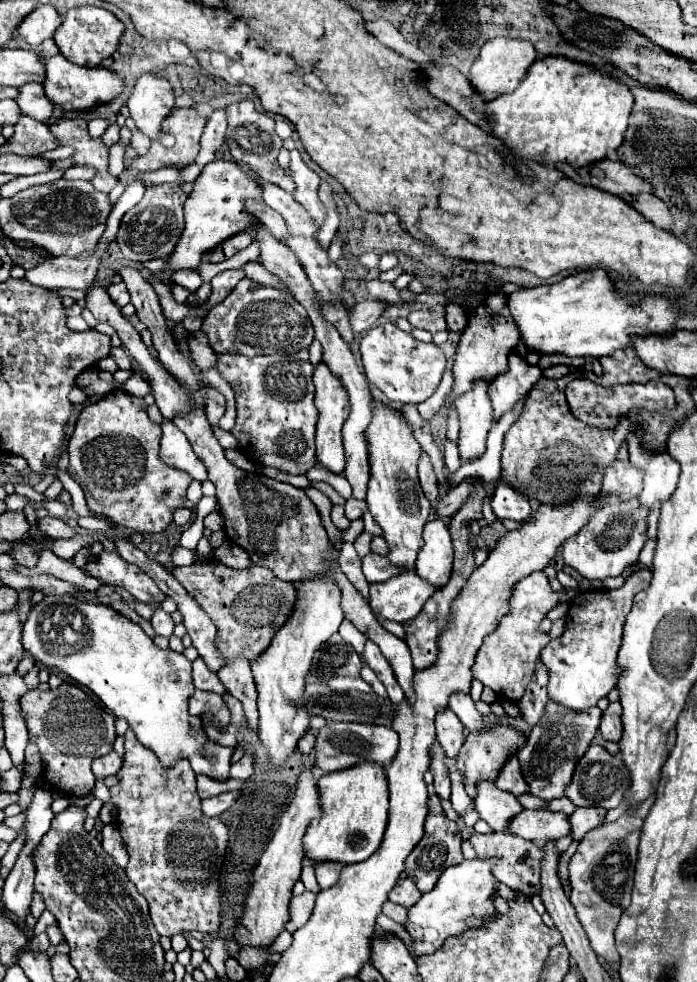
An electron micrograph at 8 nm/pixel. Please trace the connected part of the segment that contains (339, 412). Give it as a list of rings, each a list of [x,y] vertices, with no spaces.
[[[317,364],[313,372],[313,384],[315,384],[315,406],[319,410],[319,422],[317,422],[317,462],[335,472],[341,474],[345,468],[345,452],[343,452],[343,442],[341,442],[341,428],[349,416],[349,398],[343,388],[343,384],[327,370],[325,364]]]

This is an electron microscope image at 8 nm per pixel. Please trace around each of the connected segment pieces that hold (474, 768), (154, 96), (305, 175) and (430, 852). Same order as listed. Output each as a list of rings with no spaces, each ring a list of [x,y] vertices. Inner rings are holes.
[[[497,726],[497,728],[489,728],[483,730],[479,734],[469,734],[457,754],[457,770],[463,776],[463,784],[465,790],[471,798],[475,798],[475,786],[479,780],[493,780],[499,772],[499,768],[505,764],[505,760],[509,758],[509,754],[513,754],[521,744],[525,742],[525,736],[513,728],[505,728],[505,726]]]
[[[143,72],[137,76],[135,88],[127,100],[127,108],[137,128],[147,134],[151,140],[159,140],[165,146],[171,146],[173,136],[161,134],[161,122],[173,110],[175,96],[167,78],[159,74]]]
[[[291,150],[291,172],[293,172],[293,182],[297,184],[297,196],[295,200],[305,206],[305,210],[315,218],[317,226],[325,222],[327,210],[323,202],[317,198],[317,188],[319,188],[319,176],[303,162],[299,150]]]
[[[433,796],[429,800],[429,808],[431,808],[431,812],[425,820],[425,836],[421,838],[421,842],[413,848],[413,852],[405,860],[405,874],[413,882],[417,882],[417,888],[423,894],[429,892],[437,884],[437,880],[439,880],[439,876],[443,874],[445,868],[455,866],[463,860],[463,854],[461,854],[461,842],[463,840],[461,840],[461,832],[459,832],[457,822],[451,822],[443,812],[435,812],[435,810],[441,810],[437,796]]]

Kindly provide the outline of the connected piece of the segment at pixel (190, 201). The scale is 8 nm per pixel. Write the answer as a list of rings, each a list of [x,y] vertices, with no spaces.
[[[221,158],[209,162],[203,168],[203,174],[199,174],[199,178],[193,182],[193,190],[185,202],[185,230],[169,258],[169,268],[173,272],[181,268],[197,268],[201,262],[201,254],[213,250],[237,232],[251,230],[257,218],[245,210],[245,200],[249,198],[261,200],[261,188],[255,180],[245,176],[235,162],[227,162]]]

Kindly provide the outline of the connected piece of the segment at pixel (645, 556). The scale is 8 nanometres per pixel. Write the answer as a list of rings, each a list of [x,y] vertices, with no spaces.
[[[657,539],[647,540],[645,546],[640,552],[639,561],[643,562],[644,566],[648,566],[652,564],[655,547],[656,547]]]

